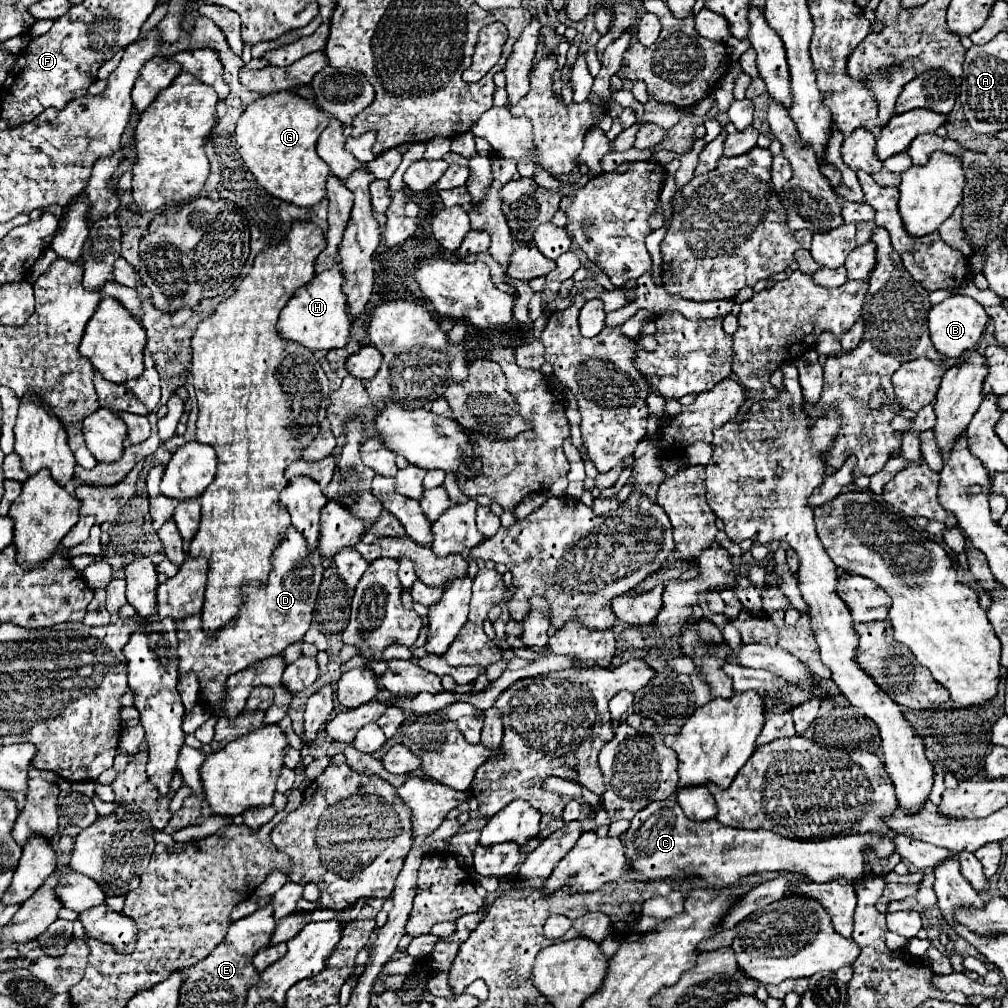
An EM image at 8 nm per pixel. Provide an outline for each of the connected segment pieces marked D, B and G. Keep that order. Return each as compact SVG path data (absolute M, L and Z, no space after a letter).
M291 525L273 551L273 573L269 573L269 581L265 581L265 585L245 585L245 601L241 603L239 615L229 621L221 633L213 637L205 635L201 629L201 613L177 623L179 673L197 673L205 705L213 711L221 709L225 695L223 685L229 675L243 671L265 657L281 655L287 645L303 639L311 625L321 579L321 553L317 549L309 551L305 537L301 537L301 533Z
M949 295L943 303L933 305L929 311L931 341L939 349L941 355L961 357L963 351L969 351L977 345L977 341L981 339L981 335L985 331L987 321L989 321L989 317L987 317L983 305L979 305L975 299L965 297L965 295Z
M291 91L269 93L253 101L239 117L235 127L237 151L267 193L299 207L313 207L325 197L325 181L331 173L329 165L315 151L317 139L327 123L329 115L315 101L297 97Z

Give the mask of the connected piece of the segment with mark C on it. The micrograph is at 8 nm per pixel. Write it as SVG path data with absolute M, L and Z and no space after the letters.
M653 801L631 819L631 827L623 835L625 855L629 857L631 871L641 873L643 881L665 881L675 871L687 869L691 875L707 881L709 887L729 887L739 877L768 871L803 873L815 883L829 883L845 879L857 883L865 875L865 851L887 859L895 853L893 837L887 835L847 835L823 841L797 841L781 837L765 829L735 829L725 827L717 819L691 821L683 815L677 801Z

